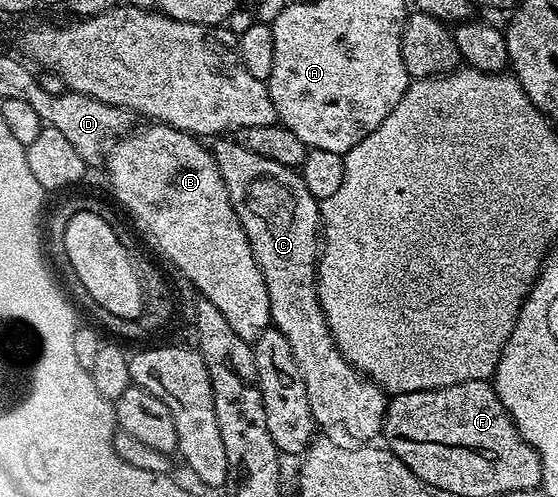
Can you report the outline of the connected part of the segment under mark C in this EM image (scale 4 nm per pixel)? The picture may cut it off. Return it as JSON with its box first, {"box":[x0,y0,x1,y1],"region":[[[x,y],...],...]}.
{"box":[213,140,388,443],"region":[[[216,140],[213,154],[215,164],[219,166],[221,179],[227,188],[233,211],[249,239],[261,275],[265,279],[265,287],[269,291],[271,325],[279,329],[281,335],[285,335],[285,339],[289,339],[293,359],[297,359],[297,367],[305,383],[305,395],[309,395],[309,407],[313,419],[320,426],[340,425],[349,436],[356,437],[356,442],[359,443],[367,443],[375,439],[371,437],[378,438],[383,431],[383,417],[387,414],[388,394],[377,382],[370,381],[368,377],[356,371],[341,355],[341,351],[335,346],[335,341],[331,337],[327,317],[321,311],[319,296],[315,290],[321,252],[320,202],[316,201],[313,195],[309,195],[309,187],[305,187],[305,179],[296,170],[285,167],[281,163],[273,163],[273,159],[253,155],[253,151],[239,144],[238,140]]]}

